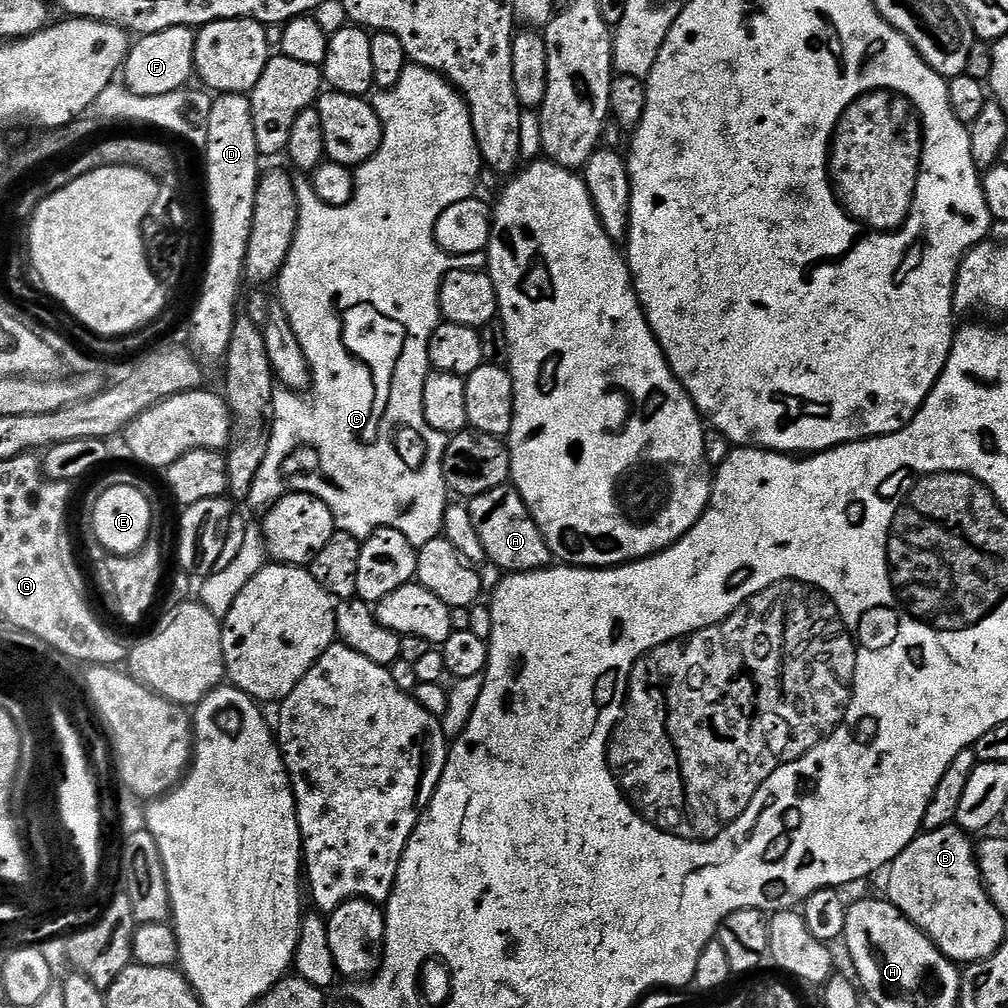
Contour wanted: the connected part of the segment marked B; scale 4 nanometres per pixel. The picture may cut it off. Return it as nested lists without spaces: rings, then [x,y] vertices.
[[[947,826],[945,828],[936,829],[933,832],[921,831],[915,840],[909,842],[906,846],[906,850],[902,850],[902,854],[898,854],[895,860],[893,860],[886,869],[886,875],[888,875],[888,893],[886,893],[886,899],[888,903],[893,904],[896,909],[898,909],[911,924],[915,924],[921,932],[925,932],[926,935],[936,943],[936,947],[940,949],[940,953],[947,956],[948,959],[953,962],[961,962],[960,960],[964,960],[963,962],[984,960],[987,956],[995,954],[996,949],[1000,947],[1000,944],[1006,938],[1006,932],[1004,932],[1006,918],[994,907],[992,899],[989,898],[988,892],[984,889],[984,882],[980,878],[978,856],[974,851],[974,844],[972,848],[972,844],[968,840],[971,840],[969,833],[965,832],[964,829],[959,826]]]

